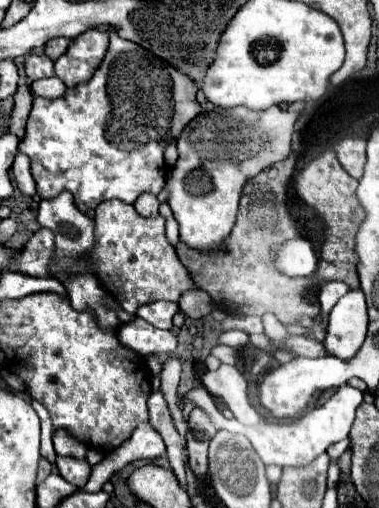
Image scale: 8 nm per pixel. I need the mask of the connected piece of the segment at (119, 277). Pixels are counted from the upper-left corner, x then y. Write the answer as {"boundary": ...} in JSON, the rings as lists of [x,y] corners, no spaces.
{"boundary":[[[118,199],[102,201],[96,207],[96,249],[88,257],[88,267],[100,275],[104,289],[126,309],[126,313],[136,313],[138,307],[154,301],[178,301],[184,291],[194,289],[194,281],[176,257],[174,247],[166,239],[164,229],[166,219],[142,217],[132,205]]]}

